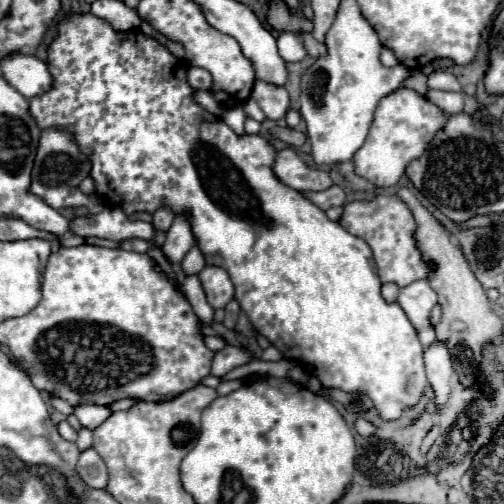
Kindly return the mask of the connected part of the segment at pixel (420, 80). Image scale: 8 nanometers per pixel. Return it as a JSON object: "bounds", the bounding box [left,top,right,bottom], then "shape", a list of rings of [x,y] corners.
{"bounds":[400,68,428,94],"shape":[[[418,68],[412,70],[412,72],[416,72],[416,76],[408,76],[408,80],[404,80],[404,84],[400,84],[400,88],[412,88],[418,94],[426,94],[426,90],[428,90],[426,74],[422,74]]]}

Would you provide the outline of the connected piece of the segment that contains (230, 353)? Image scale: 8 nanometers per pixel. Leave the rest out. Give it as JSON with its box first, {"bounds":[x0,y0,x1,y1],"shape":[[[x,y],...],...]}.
{"bounds":[212,346,254,376],"shape":[[[226,346],[224,350],[216,352],[214,362],[212,362],[212,376],[224,376],[228,374],[232,368],[248,364],[250,360],[254,360],[254,354],[246,348],[236,348],[236,346]]]}

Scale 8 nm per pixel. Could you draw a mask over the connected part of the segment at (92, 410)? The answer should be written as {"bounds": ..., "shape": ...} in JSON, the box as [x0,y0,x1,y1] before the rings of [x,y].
{"bounds":[74,406,112,430],"shape":[[[76,406],[74,408],[74,416],[88,430],[98,428],[110,414],[112,414],[112,410],[108,406]]]}

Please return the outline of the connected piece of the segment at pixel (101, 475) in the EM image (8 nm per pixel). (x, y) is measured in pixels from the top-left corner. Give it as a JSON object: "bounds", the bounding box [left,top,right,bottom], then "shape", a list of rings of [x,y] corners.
{"bounds":[76,448,108,488],"shape":[[[88,448],[80,454],[78,466],[76,466],[78,476],[84,480],[86,486],[90,488],[106,488],[108,486],[108,472],[104,460],[98,456],[94,448]]]}

